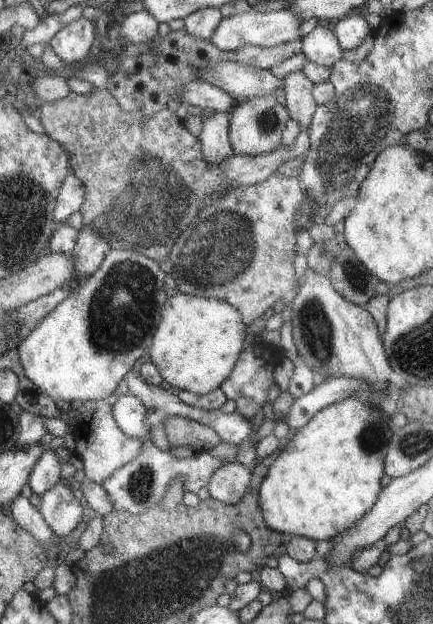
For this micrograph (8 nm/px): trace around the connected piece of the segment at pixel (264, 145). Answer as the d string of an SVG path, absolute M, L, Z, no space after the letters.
M274 95L245 99L238 104L232 115L232 145L235 153L244 155L262 155L280 149L286 128L292 119L291 109L287 105L278 103Z

